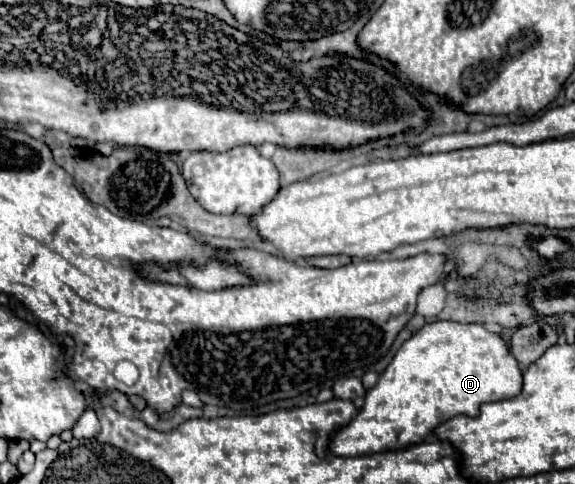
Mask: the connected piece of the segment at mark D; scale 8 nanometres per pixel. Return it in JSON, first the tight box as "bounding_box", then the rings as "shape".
{"bounding_box":[328,321,522,457],"shape":[[[436,321],[424,325],[418,333],[414,333],[408,341],[402,343],[392,363],[378,377],[376,385],[368,389],[364,405],[358,409],[356,417],[348,425],[330,433],[328,451],[332,455],[356,457],[356,455],[372,455],[380,451],[404,449],[412,443],[424,441],[426,435],[430,435],[434,427],[440,425],[442,421],[448,421],[464,413],[474,413],[474,417],[478,417],[482,403],[516,397],[520,389],[522,389],[522,371],[498,333],[490,333],[478,323],[462,325],[454,321]]]}

